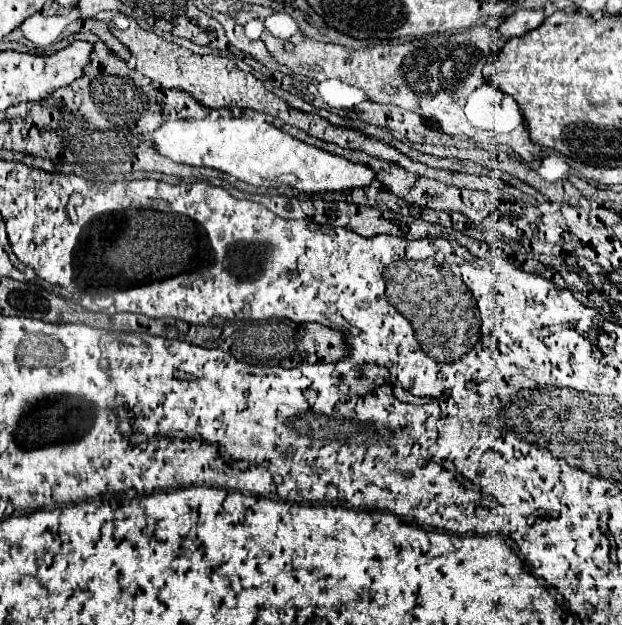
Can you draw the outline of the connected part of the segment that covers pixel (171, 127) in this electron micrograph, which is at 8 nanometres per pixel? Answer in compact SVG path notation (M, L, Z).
M223 112L221 116L207 114L203 118L165 120L153 132L153 148L161 156L179 164L213 168L253 186L289 186L305 194L365 188L375 180L371 168L363 164L353 164L315 146L299 142L283 130L275 128L273 124L265 122L261 116L229 114L231 112Z

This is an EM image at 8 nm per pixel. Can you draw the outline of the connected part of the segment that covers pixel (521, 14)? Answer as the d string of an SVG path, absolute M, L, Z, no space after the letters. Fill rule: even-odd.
M517 10L495 28L497 40L503 42L503 38L509 40L513 36L523 36L529 30L535 30L543 20L545 20L543 10Z

